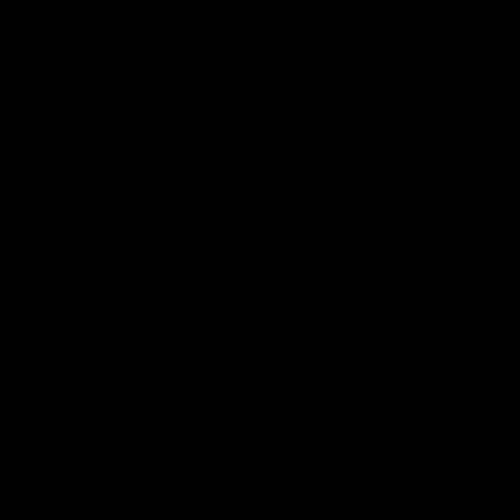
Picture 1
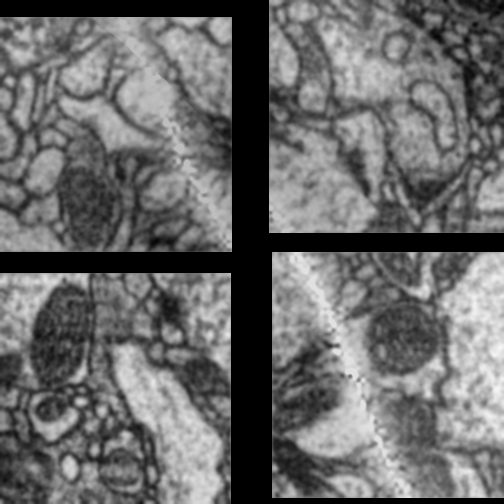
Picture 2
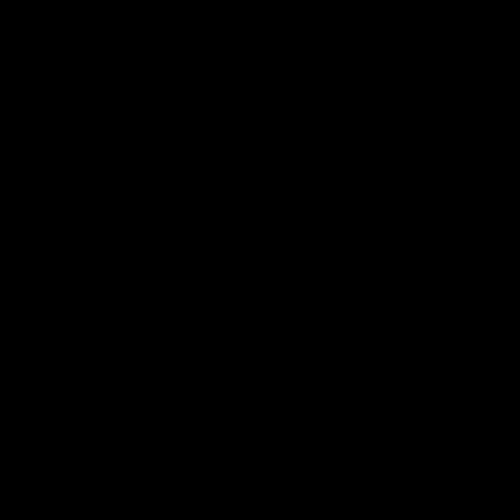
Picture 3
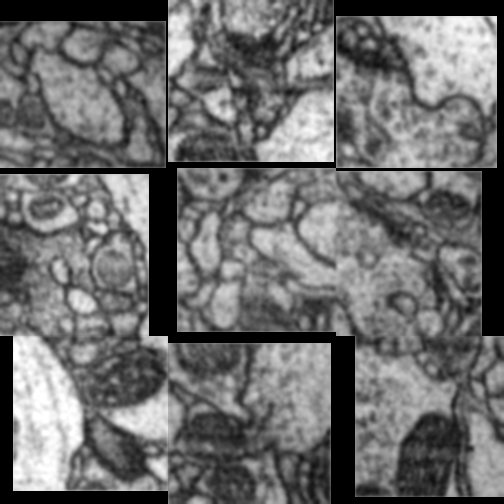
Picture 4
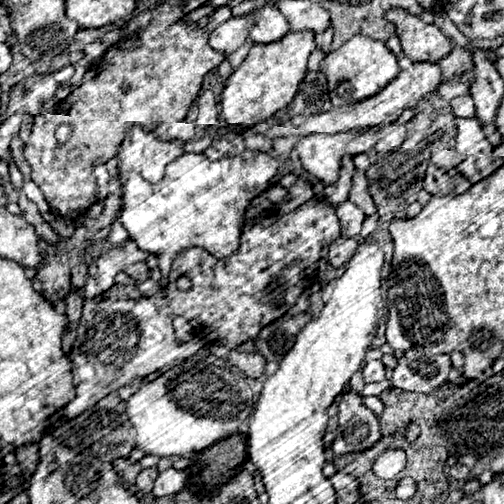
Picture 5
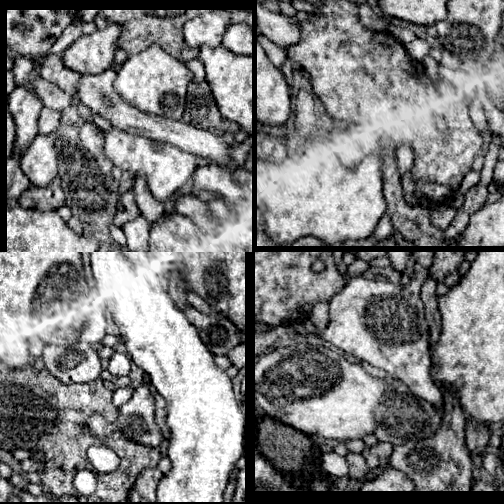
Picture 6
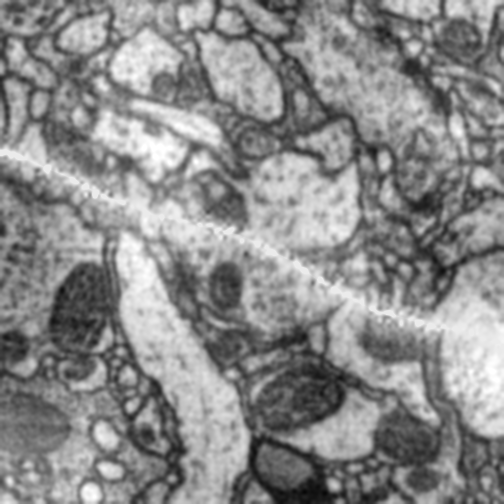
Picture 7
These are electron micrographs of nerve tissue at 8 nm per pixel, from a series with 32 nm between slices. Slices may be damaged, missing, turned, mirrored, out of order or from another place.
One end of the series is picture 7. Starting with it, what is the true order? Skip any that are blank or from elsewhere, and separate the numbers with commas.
7, 6, 5, 4, 2

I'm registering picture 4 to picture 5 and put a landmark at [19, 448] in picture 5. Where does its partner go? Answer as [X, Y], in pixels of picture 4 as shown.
[297, 455]

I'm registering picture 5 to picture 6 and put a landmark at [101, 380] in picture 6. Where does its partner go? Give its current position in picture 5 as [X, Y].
[390, 387]

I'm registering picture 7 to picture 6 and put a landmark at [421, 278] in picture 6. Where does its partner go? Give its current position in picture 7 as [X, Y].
[399, 296]

